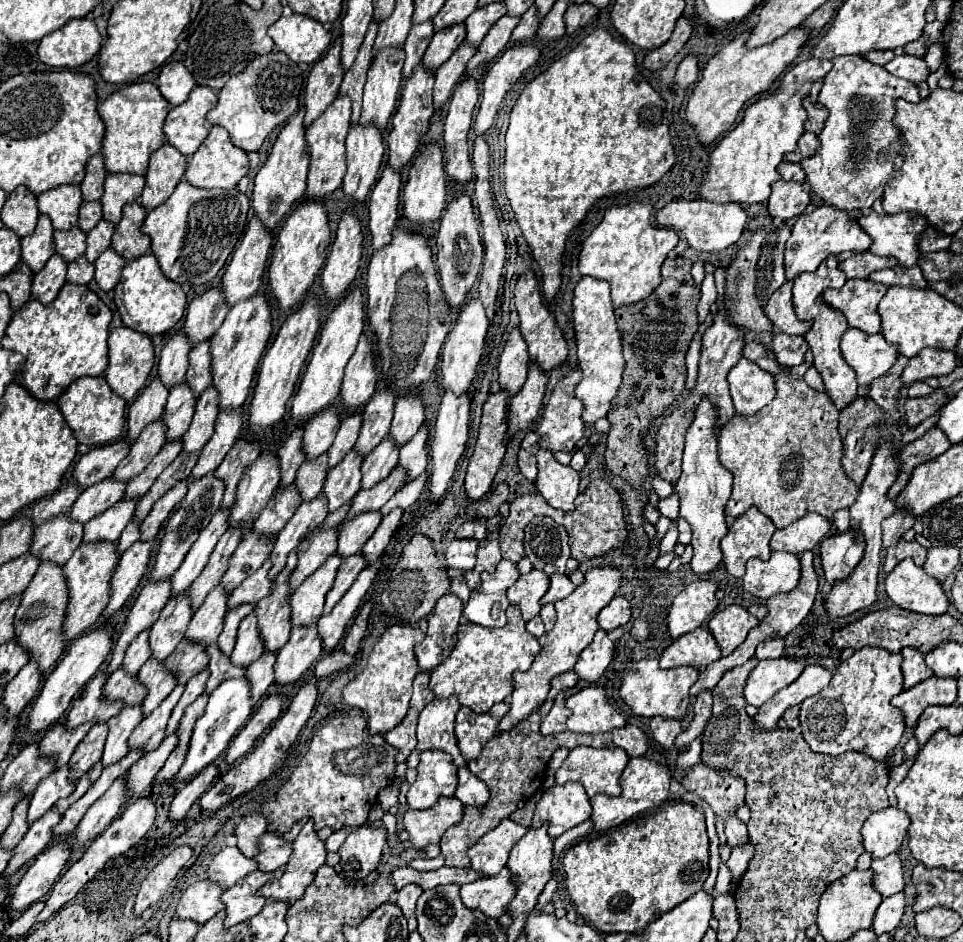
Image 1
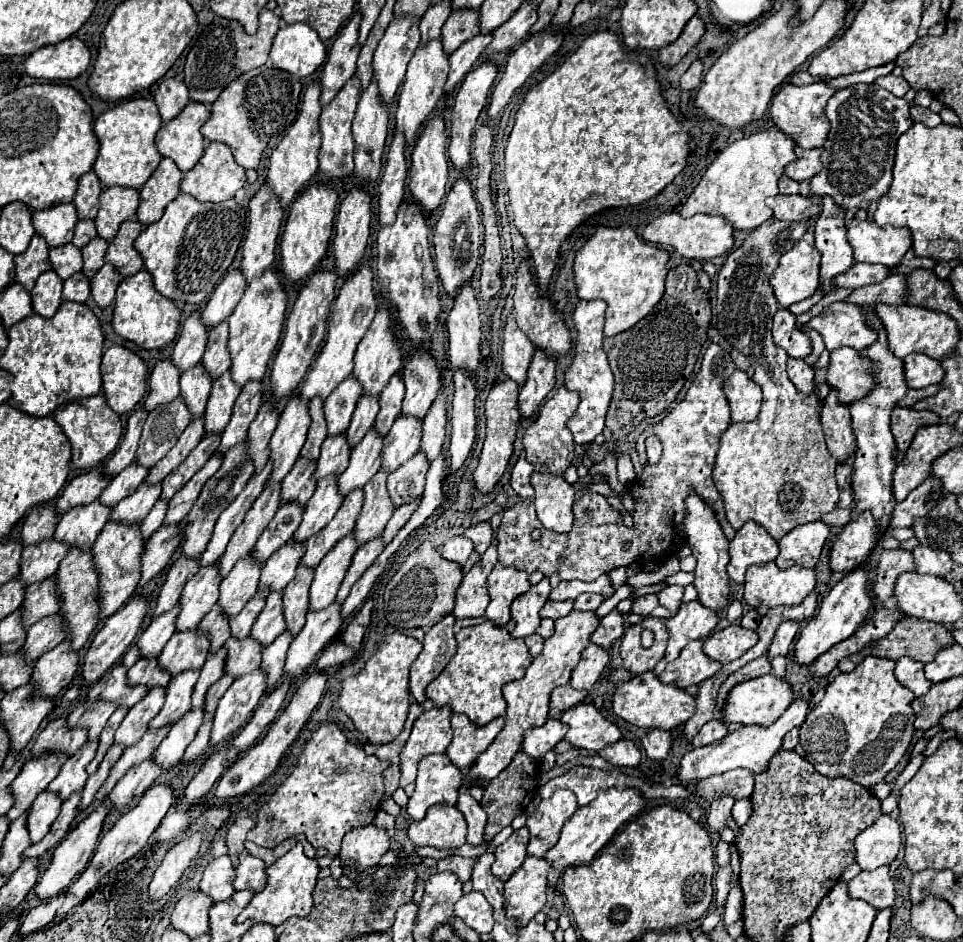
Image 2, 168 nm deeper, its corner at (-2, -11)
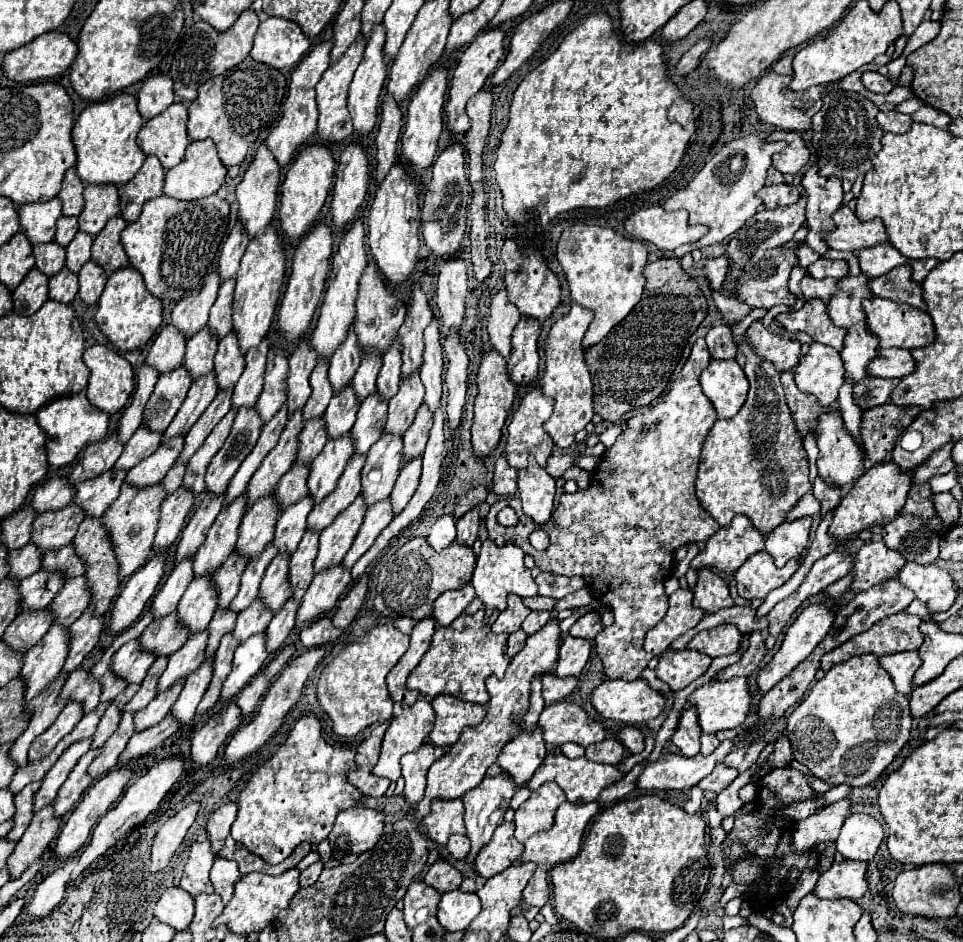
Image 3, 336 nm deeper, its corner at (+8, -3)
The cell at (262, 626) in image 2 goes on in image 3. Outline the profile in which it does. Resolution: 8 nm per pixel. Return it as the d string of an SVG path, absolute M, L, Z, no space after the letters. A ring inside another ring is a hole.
M277 554L271 560L259 588L259 598L273 612L277 612L291 598L291 586L287 586L287 562L289 558L283 558L283 554Z

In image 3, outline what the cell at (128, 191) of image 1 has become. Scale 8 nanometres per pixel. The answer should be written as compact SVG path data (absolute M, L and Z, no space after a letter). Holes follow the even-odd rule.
M87 184L83 190L85 208L79 214L79 230L95 236L107 220L119 214L119 194L111 184Z

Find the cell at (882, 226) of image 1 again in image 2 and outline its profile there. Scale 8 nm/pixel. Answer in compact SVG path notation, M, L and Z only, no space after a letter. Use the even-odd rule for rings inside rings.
M857 218L847 224L847 238L857 262L885 264L889 268L901 264L913 242L909 228L877 226L875 222L859 222Z

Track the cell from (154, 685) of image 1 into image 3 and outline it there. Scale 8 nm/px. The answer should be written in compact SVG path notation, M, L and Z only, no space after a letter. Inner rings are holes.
M193 578L177 606L179 620L183 626L189 628L191 634L209 626L217 608L217 596L219 594L213 578Z

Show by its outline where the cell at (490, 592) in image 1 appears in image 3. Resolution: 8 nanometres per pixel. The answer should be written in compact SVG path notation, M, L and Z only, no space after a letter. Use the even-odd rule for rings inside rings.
M485 540L481 546L481 552L477 556L477 568L473 572L473 588L477 596L483 600L487 610L505 610L507 608L507 596L515 594L521 598L535 596L537 594L537 584L531 576L531 572L523 564L523 550L515 544L503 544L497 546L493 540Z

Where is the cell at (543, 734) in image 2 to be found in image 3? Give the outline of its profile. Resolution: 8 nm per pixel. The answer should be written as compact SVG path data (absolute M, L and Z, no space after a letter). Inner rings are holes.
M535 728L533 734L525 730L513 742L507 742L497 758L497 764L507 770L513 778L515 786L523 786L531 780L535 770L541 766L545 758L545 742L541 736L541 728Z

